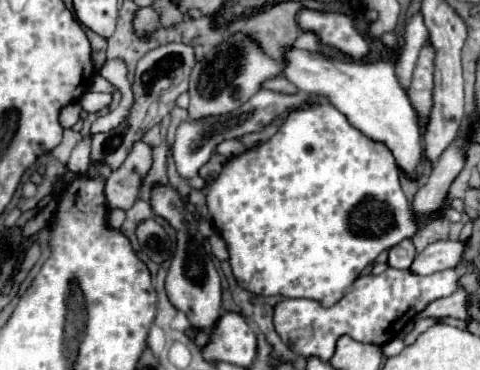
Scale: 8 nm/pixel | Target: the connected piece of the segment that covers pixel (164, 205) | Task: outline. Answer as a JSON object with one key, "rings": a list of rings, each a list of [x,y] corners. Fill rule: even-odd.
{"rings":[[[171,186],[153,188],[151,208],[157,216],[163,216],[177,230],[177,250],[171,260],[171,268],[165,282],[171,304],[183,314],[187,314],[195,330],[213,330],[213,326],[221,318],[221,278],[213,260],[207,256],[203,248],[203,238],[211,234],[209,226],[197,224],[197,220],[193,220],[193,216],[181,200],[181,194]]]}

